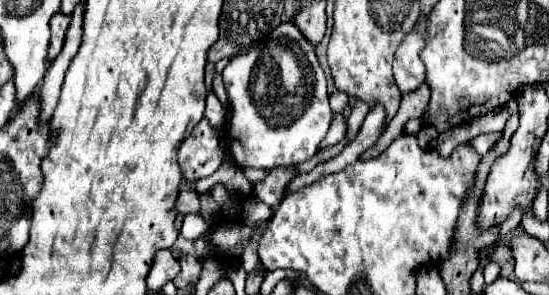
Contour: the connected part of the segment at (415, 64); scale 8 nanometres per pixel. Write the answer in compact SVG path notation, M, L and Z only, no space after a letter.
M415 25L395 53L393 73L401 95L413 93L419 85L425 83L425 65L419 57L419 51L425 45L425 37L427 37L427 25Z

